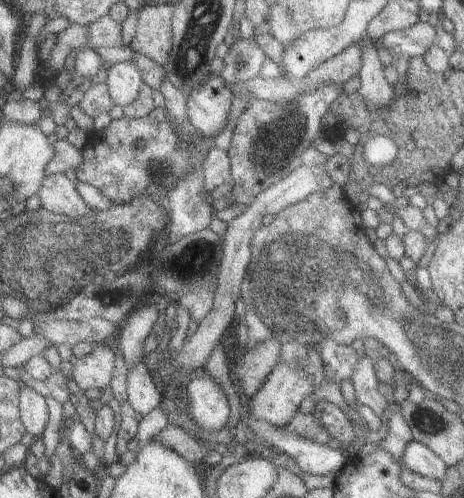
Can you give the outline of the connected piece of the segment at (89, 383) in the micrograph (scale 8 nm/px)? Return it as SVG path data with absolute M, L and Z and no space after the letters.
M100 343L95 345L90 354L78 359L72 366L72 376L80 390L89 388L104 391L112 380L114 370L114 350Z

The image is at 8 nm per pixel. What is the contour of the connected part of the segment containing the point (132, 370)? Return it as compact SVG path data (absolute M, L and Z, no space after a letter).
M145 362L130 366L126 374L126 386L130 406L142 416L158 407L164 398L154 384Z

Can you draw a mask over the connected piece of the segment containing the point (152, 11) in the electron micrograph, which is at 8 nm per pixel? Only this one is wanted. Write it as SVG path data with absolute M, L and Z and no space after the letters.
M147 4L138 10L136 34L129 42L134 52L152 58L160 65L168 62L172 52L171 20L175 11L172 4Z

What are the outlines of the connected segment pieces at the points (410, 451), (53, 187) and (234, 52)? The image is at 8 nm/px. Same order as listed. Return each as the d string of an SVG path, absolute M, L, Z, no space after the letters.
M414 440L406 444L401 463L403 469L413 470L420 476L440 482L444 482L448 470L447 464L440 457L421 442Z
M65 173L45 176L37 193L41 206L56 215L88 218L94 212L94 209L88 207L82 200L75 183Z
M254 37L240 38L224 56L223 68L219 75L229 86L234 82L258 77L266 57Z

